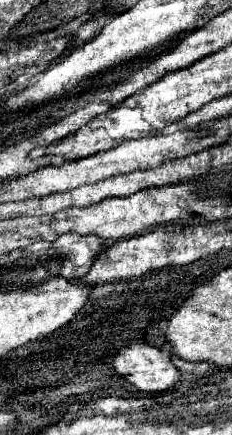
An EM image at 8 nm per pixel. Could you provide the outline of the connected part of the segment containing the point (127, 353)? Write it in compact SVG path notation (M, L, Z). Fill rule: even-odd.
M135 343L121 349L113 361L113 367L143 393L167 391L179 381L179 371L171 363L169 355L145 343Z

